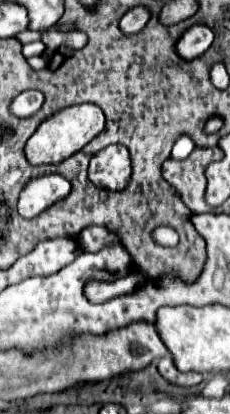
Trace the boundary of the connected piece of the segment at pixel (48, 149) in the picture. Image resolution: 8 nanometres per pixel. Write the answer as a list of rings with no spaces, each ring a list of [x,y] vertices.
[[[77,104],[59,110],[51,118],[47,118],[37,132],[27,140],[25,154],[29,164],[57,164],[81,150],[85,144],[95,138],[105,127],[105,116],[101,108],[95,104]]]

